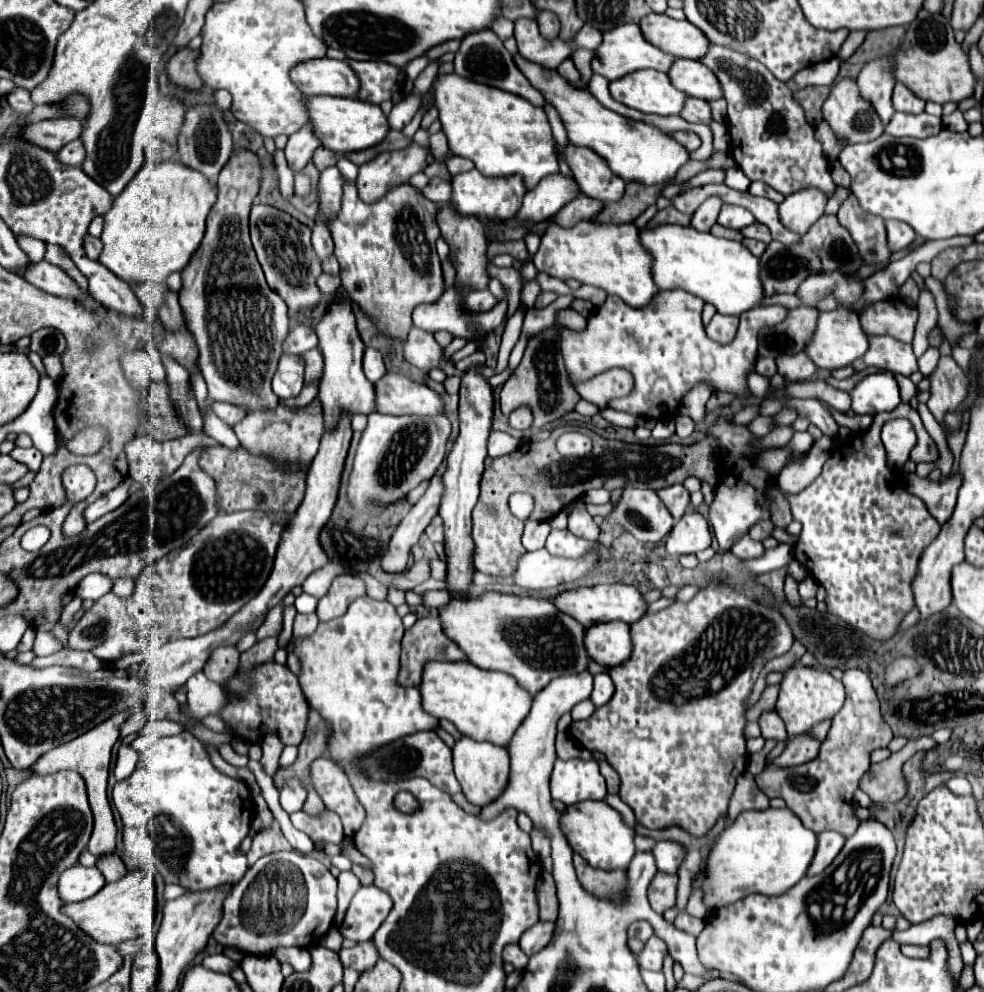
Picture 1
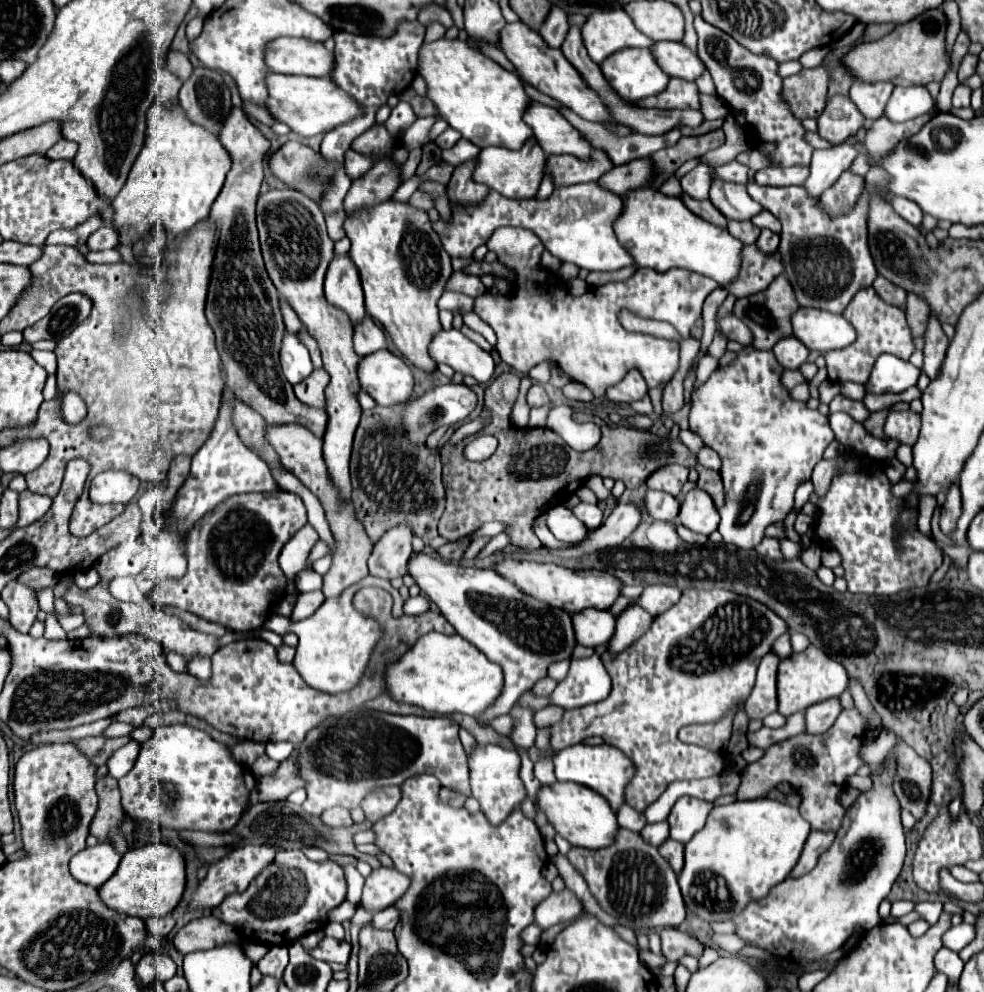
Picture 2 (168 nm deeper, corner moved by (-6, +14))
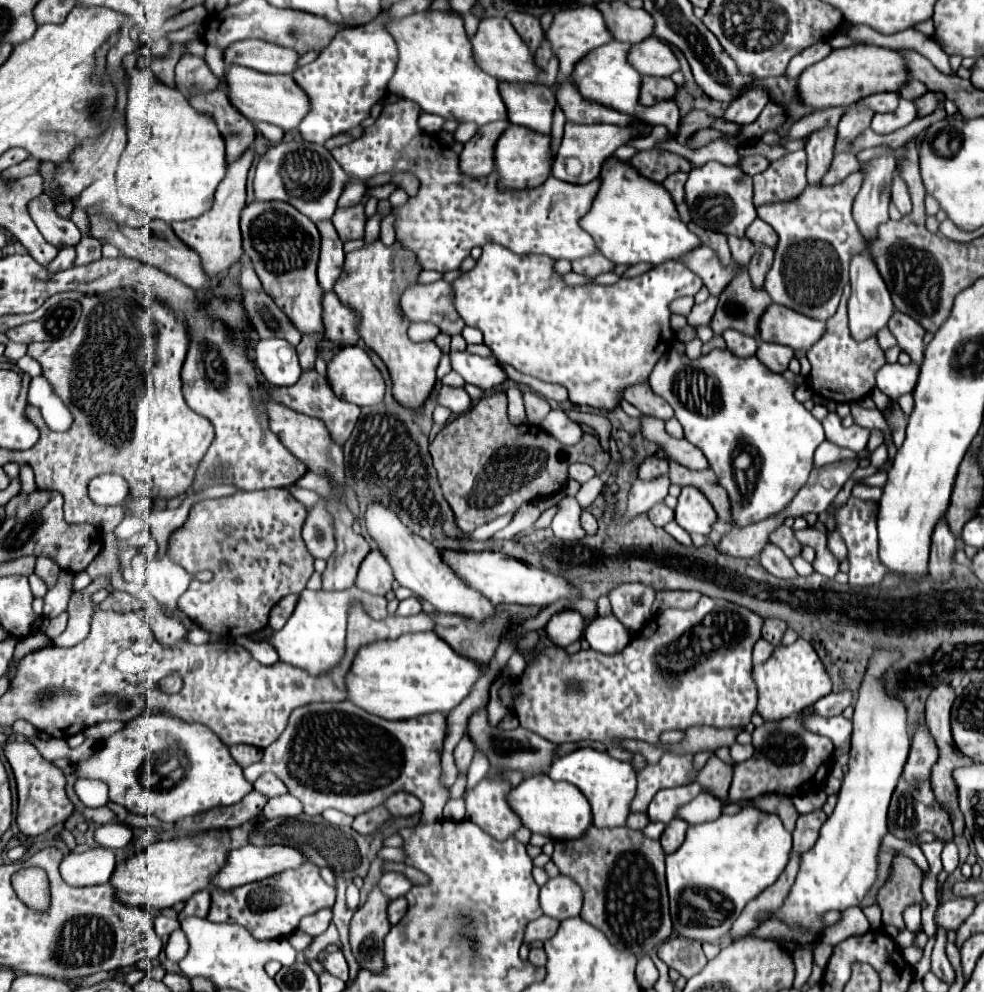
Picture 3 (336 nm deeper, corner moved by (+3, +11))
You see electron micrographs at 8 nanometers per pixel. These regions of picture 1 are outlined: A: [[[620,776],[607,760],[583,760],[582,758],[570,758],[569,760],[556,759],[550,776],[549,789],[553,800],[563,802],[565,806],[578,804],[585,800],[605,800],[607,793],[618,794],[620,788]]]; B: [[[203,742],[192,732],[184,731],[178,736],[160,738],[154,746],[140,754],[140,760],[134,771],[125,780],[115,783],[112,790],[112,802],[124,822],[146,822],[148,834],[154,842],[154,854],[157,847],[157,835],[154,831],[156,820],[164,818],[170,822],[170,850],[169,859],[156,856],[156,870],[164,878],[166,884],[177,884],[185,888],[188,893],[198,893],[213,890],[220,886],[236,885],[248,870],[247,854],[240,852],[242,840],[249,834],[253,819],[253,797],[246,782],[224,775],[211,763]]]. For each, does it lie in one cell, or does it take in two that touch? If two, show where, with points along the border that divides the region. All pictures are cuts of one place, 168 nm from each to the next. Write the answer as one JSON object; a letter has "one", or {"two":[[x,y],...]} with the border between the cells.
{"A":{"two":[[598,761],[597,766],[605,782],[605,790],[607,792]]},"B":"one"}

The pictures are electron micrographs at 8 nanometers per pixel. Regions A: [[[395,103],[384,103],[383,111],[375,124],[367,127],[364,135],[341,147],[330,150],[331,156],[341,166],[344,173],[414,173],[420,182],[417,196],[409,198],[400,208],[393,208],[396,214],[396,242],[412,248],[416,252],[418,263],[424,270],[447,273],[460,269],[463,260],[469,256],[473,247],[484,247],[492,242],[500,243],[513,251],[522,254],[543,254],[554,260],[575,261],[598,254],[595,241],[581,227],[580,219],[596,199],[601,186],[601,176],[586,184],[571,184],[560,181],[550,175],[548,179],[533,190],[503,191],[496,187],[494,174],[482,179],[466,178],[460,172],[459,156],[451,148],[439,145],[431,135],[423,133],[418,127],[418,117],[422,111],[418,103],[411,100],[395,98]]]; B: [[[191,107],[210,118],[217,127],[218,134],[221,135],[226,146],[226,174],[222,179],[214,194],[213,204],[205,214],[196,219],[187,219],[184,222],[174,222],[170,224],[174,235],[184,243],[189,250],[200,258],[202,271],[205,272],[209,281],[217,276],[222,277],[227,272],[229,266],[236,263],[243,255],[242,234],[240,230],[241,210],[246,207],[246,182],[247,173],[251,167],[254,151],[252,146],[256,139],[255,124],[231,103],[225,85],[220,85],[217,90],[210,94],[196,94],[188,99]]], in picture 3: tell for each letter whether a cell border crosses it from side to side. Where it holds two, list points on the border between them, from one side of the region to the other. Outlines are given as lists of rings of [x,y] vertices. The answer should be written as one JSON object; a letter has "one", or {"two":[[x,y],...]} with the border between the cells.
{"A":"one","B":{"two":[[251,150],[248,149],[235,161],[230,162],[226,166]]}}

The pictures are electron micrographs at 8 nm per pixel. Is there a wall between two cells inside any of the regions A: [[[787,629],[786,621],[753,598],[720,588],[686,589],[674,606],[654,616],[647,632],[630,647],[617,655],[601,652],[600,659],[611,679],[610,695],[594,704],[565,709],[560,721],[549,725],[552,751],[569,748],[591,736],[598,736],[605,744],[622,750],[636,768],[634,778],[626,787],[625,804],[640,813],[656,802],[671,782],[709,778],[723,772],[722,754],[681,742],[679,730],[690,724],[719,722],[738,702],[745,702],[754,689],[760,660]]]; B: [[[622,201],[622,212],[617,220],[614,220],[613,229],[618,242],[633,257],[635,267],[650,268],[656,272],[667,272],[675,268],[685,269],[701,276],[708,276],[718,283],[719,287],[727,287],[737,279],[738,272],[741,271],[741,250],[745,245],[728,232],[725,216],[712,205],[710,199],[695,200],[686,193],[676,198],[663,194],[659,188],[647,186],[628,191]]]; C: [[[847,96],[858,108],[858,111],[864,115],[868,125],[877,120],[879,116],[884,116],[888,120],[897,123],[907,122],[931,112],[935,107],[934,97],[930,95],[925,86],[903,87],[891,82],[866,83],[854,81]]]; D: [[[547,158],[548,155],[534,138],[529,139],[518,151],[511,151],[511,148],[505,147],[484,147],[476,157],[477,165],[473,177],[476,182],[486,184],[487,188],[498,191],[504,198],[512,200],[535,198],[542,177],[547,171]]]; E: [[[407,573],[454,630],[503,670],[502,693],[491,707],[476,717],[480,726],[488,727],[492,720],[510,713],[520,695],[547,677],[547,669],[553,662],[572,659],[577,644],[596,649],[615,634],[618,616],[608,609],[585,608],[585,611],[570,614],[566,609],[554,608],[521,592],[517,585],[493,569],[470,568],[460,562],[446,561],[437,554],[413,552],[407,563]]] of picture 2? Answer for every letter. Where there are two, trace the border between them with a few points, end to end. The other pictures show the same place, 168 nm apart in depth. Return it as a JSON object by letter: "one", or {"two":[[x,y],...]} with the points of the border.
{"A":"one","B":{"two":[[681,197],[681,201],[694,214],[726,229]]},"C":{"two":[[895,85],[885,104],[883,115]]},"D":"one","E":{"two":[[571,614],[573,629],[577,643]]}}

